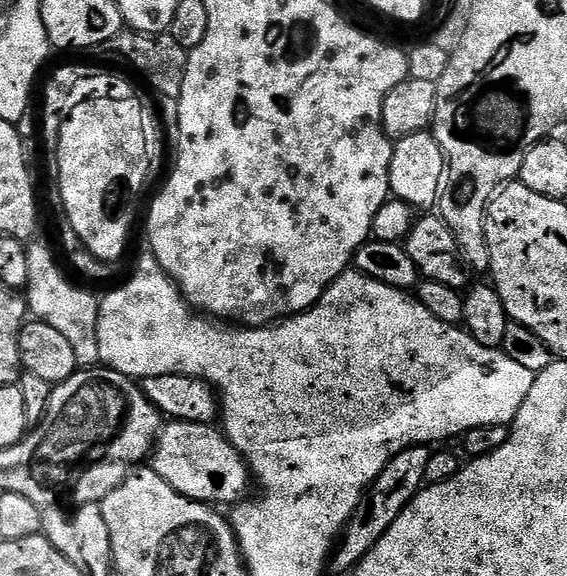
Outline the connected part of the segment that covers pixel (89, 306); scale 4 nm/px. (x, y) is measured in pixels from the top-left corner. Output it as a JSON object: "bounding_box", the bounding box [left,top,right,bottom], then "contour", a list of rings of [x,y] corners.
{"bounding_box":[26,242,100,366],"contour":[[[32,242],[27,245],[26,258],[30,261],[30,278],[26,289],[26,303],[29,313],[35,319],[46,322],[46,326],[54,326],[74,349],[77,365],[96,366],[100,364],[98,354],[98,314],[100,300],[92,297],[84,288],[75,288],[64,277],[62,269],[56,265],[56,256],[44,244]]]}

